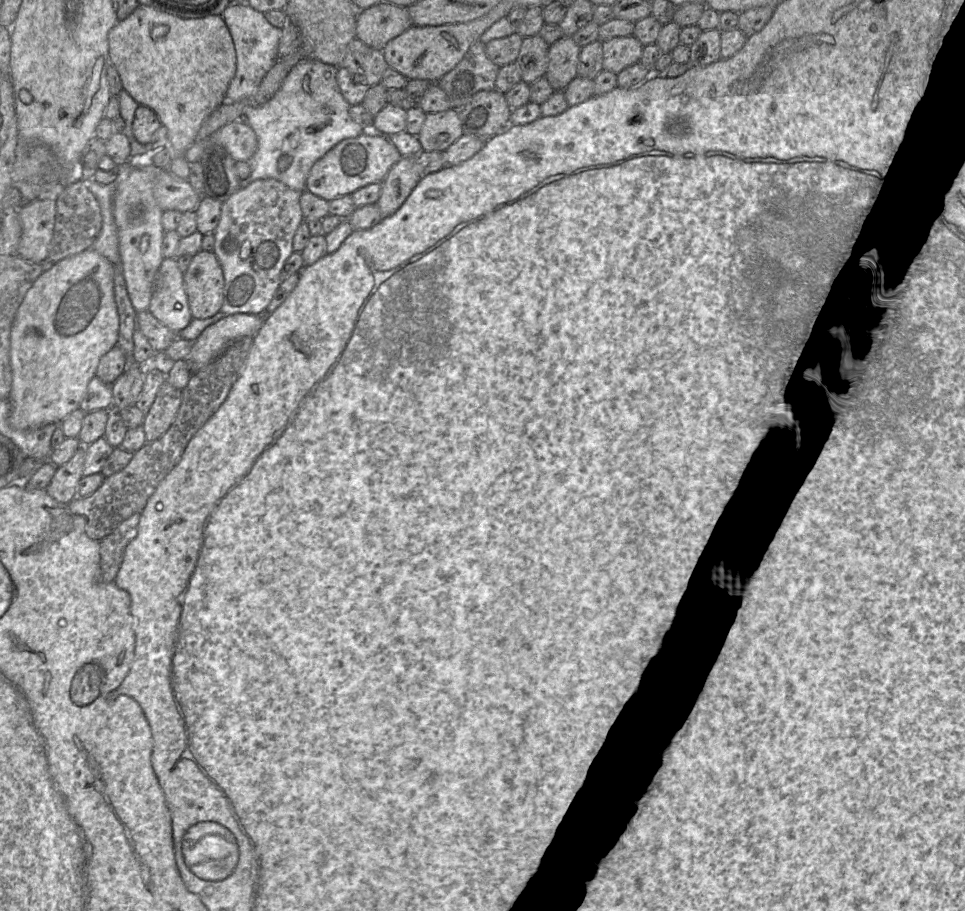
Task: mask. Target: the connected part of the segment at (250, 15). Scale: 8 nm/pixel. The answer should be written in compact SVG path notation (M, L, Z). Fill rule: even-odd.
M230 3L221 16L230 31L236 50L236 73L229 83L225 102L236 102L252 96L276 62L282 29L270 24L264 13L253 9L249 3Z

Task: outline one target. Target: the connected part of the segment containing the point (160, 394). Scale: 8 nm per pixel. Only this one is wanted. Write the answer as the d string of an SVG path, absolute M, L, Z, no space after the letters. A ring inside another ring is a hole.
M167 381L160 386L142 425L148 442L158 439L168 430L176 418L181 401L182 390Z

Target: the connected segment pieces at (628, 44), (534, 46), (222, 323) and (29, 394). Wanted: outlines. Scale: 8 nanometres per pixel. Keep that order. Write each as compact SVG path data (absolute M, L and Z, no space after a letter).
M633 35L608 39L602 43L603 70L618 74L640 62L644 46Z
M539 35L523 38L515 61L520 68L522 81L530 85L545 76L549 46Z
M236 313L208 326L193 342L185 359L191 374L208 365L237 339L254 337L262 323L262 315Z
M92 248L48 264L27 291L10 331L12 385L9 425L16 430L31 430L61 421L80 408L90 380L96 376L100 358L117 345L119 314L114 295L114 265Z

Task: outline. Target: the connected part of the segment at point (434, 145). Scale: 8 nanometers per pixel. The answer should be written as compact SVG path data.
M457 109L427 113L417 135L424 151L445 151L463 135Z

